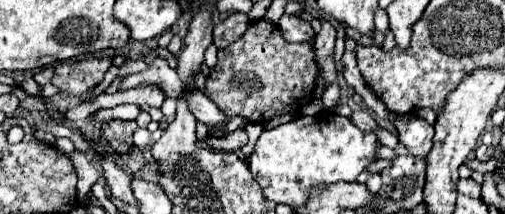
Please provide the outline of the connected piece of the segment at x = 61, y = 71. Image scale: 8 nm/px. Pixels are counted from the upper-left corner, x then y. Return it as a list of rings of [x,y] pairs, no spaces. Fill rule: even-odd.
[[[91,55],[61,61],[55,67],[55,75],[51,83],[65,93],[85,95],[89,89],[95,87],[95,81],[103,79],[109,65],[111,65],[111,59],[97,59]]]

